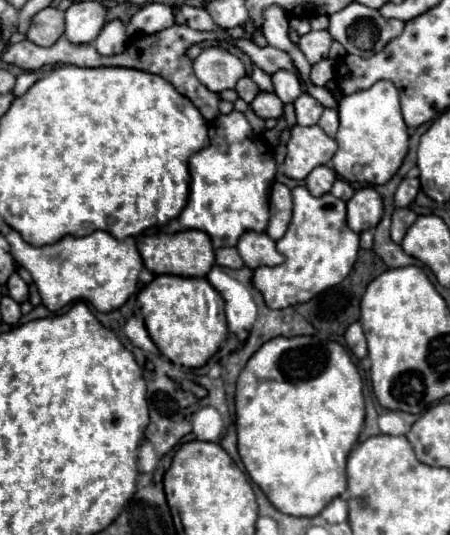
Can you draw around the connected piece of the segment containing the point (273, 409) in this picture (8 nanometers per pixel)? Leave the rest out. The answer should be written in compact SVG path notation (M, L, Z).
M276 337L264 343L246 363L238 381L236 381L236 429L238 429L238 453L250 475L250 479L264 491L268 501L282 513L292 517L316 517L334 497L340 497L346 491L346 459L354 443L358 441L360 429L364 425L364 397L362 397L362 379L356 365L352 363L348 351L336 341L322 341L318 337Z

